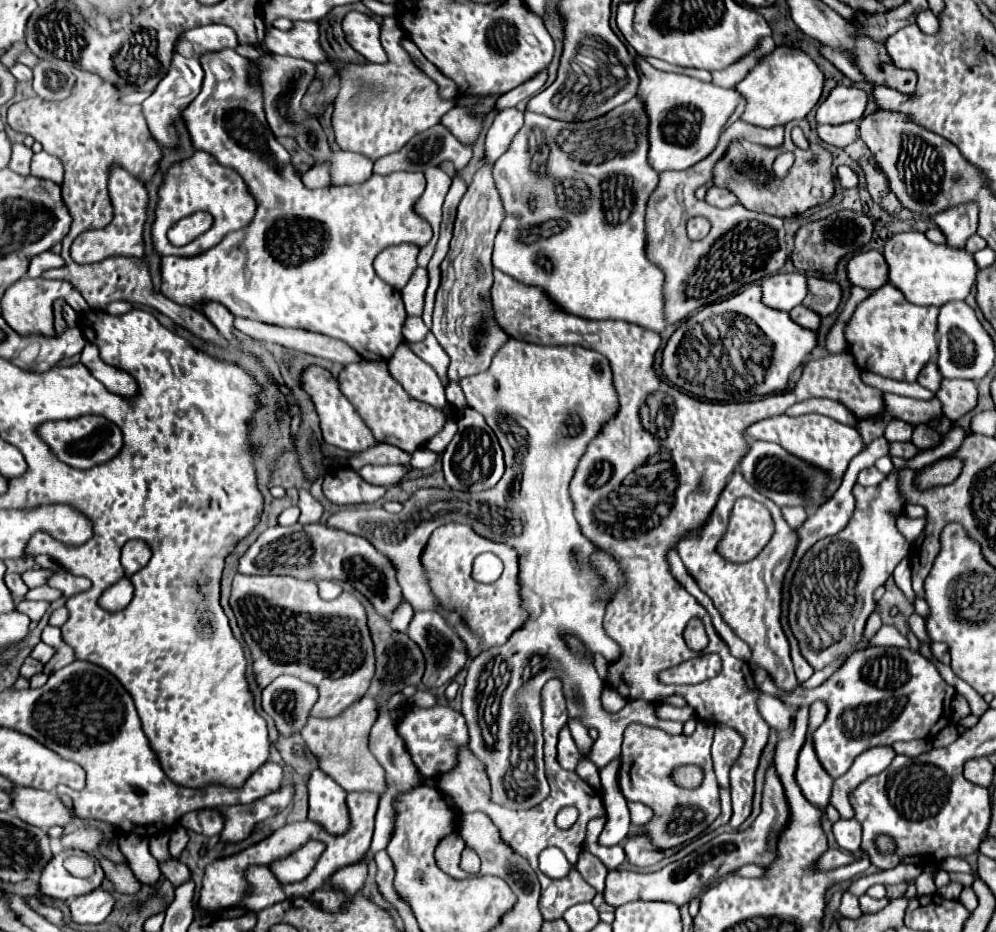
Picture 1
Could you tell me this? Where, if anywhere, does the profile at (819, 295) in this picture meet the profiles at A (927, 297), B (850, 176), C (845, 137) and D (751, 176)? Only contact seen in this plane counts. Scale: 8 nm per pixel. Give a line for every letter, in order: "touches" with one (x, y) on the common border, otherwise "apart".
A: apart
B: apart
C: apart
D: apart

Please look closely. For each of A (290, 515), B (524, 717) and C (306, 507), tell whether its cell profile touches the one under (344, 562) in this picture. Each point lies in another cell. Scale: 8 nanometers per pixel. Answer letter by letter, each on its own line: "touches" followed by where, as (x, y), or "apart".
A: touches (287, 525)
B: touches (377, 549)
C: touches (308, 524)

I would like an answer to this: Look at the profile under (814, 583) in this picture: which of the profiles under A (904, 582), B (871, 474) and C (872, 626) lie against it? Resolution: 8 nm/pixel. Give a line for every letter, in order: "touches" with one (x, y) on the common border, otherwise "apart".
A: touches (897, 564)
B: touches (871, 485)
C: touches (866, 620)

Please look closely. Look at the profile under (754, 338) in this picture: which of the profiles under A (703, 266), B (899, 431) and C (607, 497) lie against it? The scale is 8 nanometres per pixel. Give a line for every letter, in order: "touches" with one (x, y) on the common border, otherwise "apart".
A: touches (721, 300)
B: apart
C: touches (701, 398)

